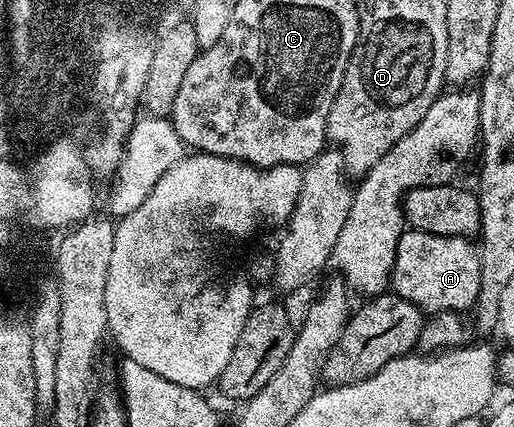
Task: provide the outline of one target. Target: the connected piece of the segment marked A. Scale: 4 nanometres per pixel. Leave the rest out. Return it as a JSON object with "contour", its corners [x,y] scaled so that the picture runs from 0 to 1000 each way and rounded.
{"contour":[[[804,534],[784,536],[770,571],[770,609],[759,630],[765,686],[786,693],[837,735],[866,726],[912,728],[928,710],[930,686],[938,681],[932,578],[914,567],[920,564],[907,553],[864,553]]]}

